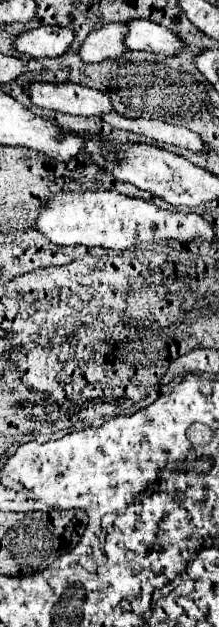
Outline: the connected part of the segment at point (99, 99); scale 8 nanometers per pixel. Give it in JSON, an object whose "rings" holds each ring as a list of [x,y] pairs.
{"rings":[[[30,82],[28,98],[38,108],[78,116],[102,116],[112,110],[110,98],[104,92],[72,82]]]}

